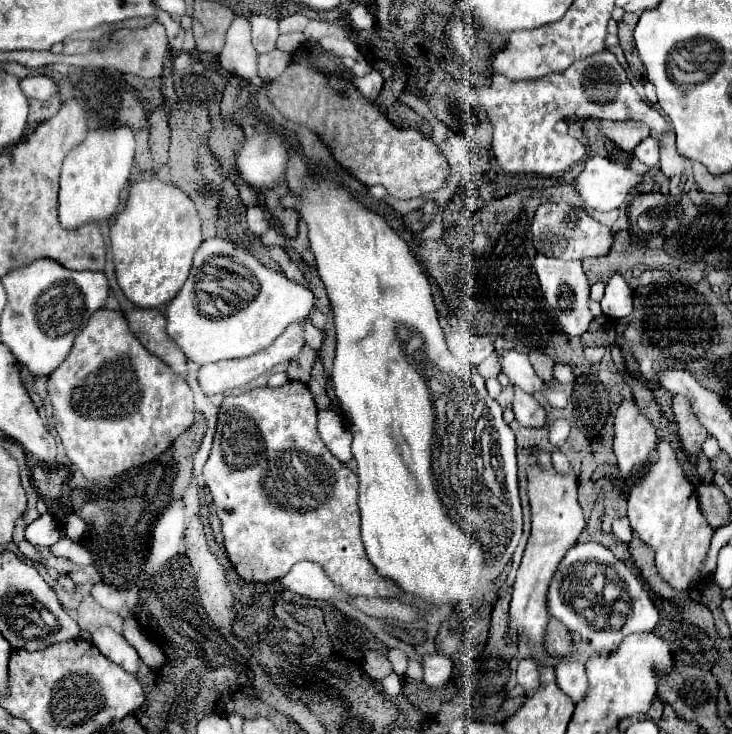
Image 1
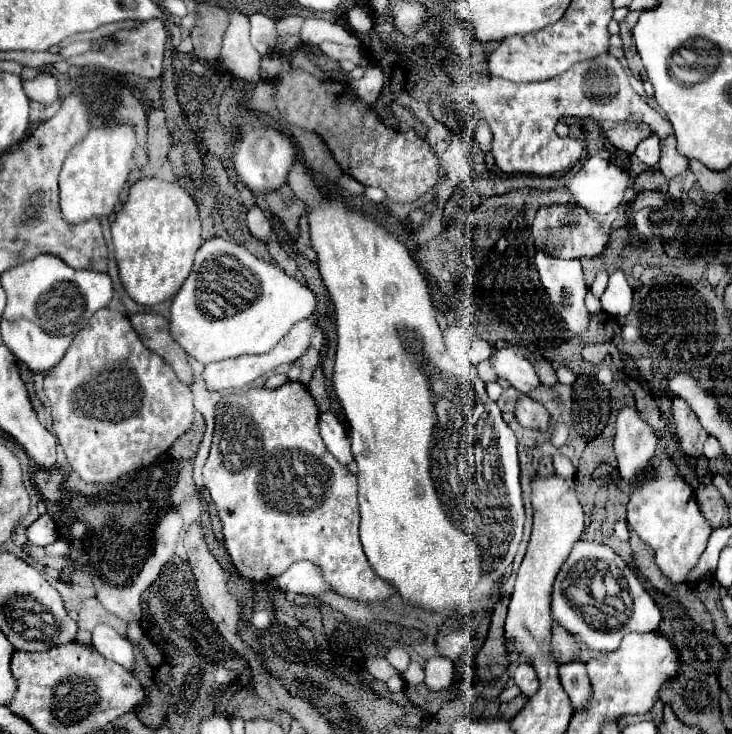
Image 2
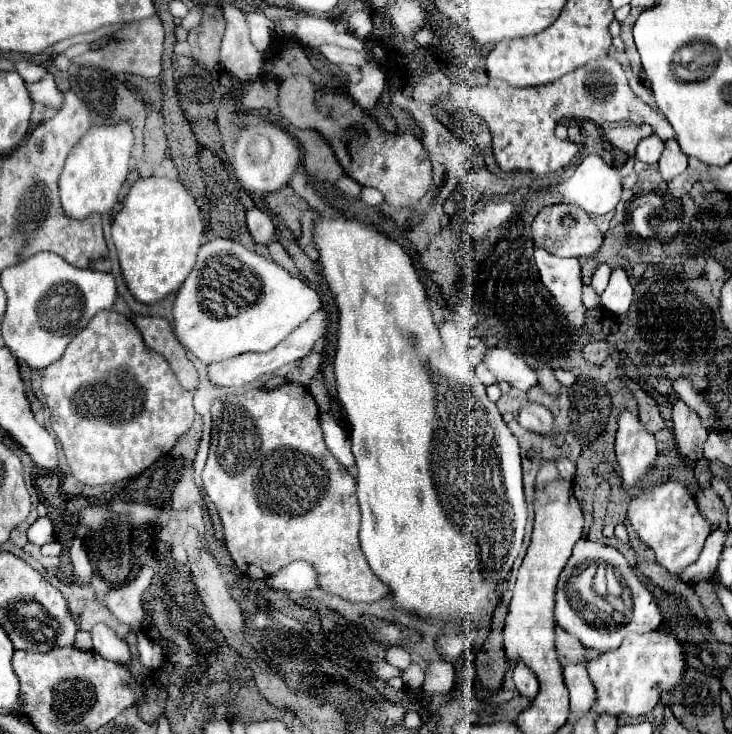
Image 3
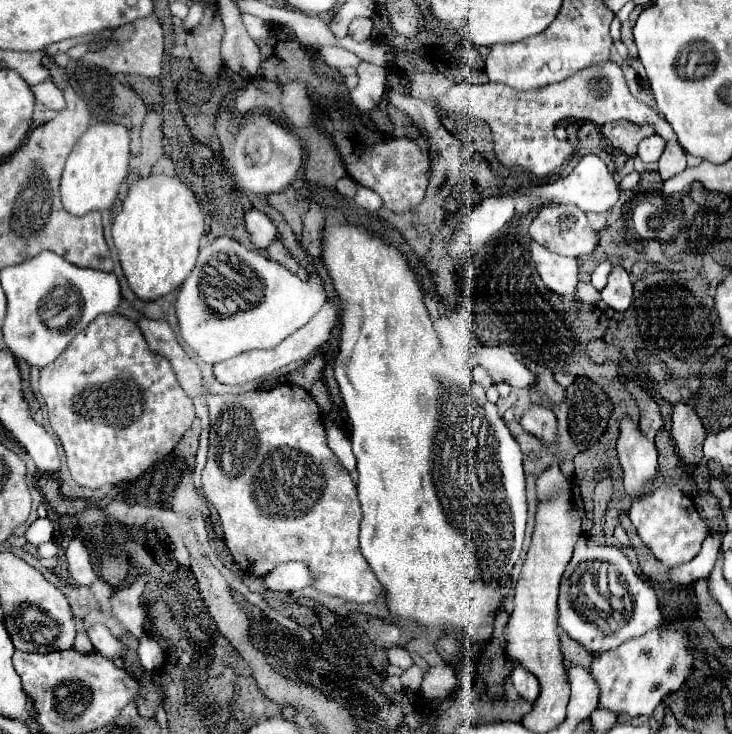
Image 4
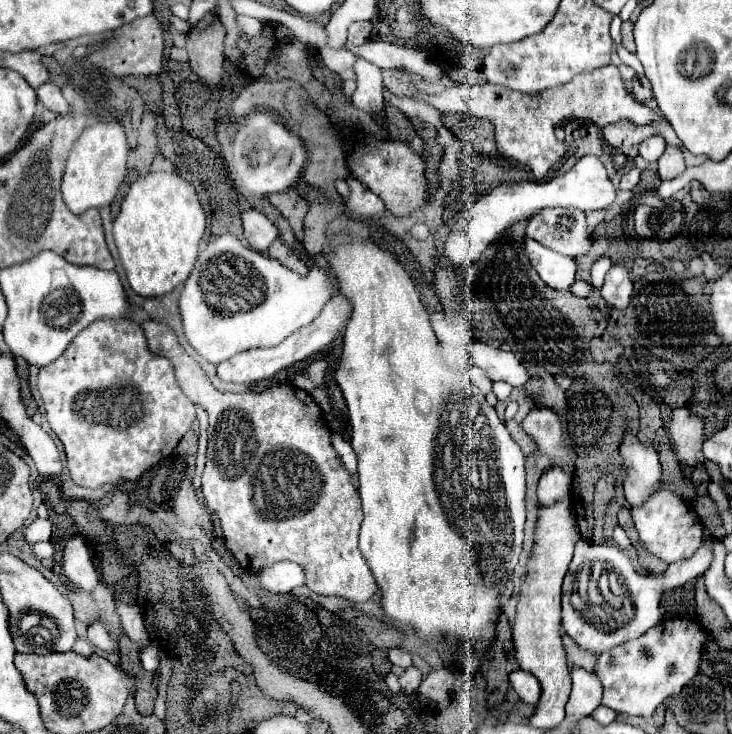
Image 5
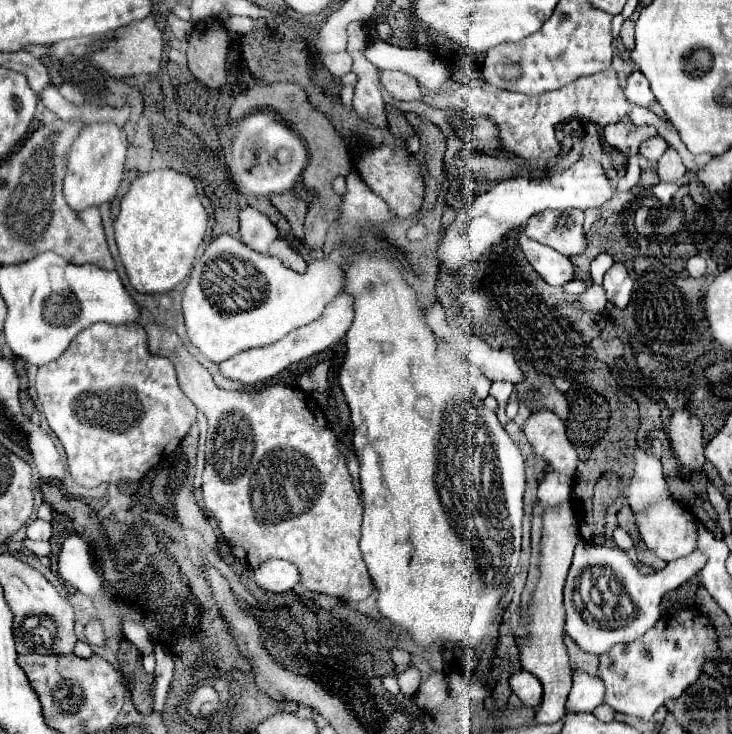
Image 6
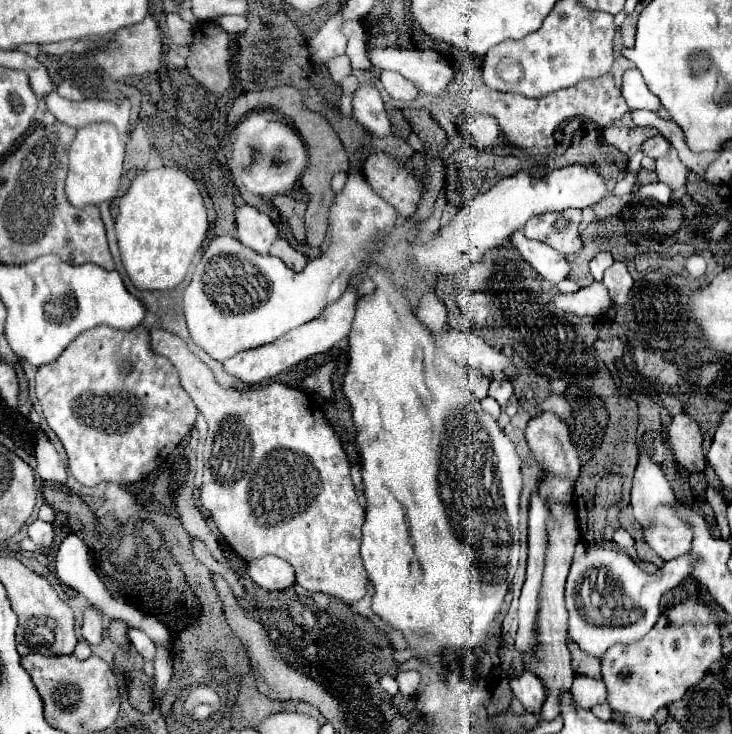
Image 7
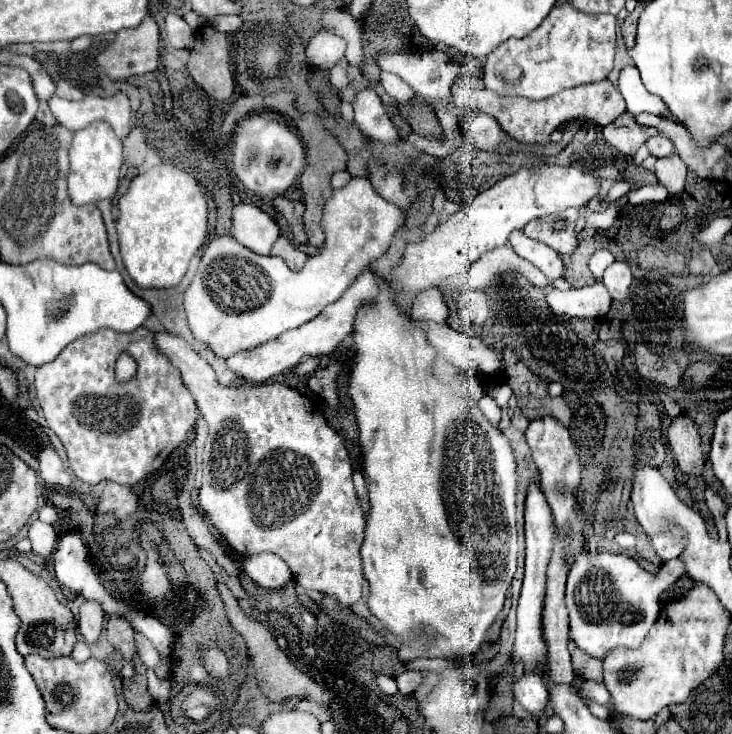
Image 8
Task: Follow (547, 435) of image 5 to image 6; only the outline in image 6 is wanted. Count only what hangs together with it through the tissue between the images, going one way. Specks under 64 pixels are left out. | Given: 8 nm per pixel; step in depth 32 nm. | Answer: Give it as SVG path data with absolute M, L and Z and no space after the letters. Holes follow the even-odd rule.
M552 412L530 414L524 434L538 458L546 462L552 472L576 478L578 454L566 436L564 422Z

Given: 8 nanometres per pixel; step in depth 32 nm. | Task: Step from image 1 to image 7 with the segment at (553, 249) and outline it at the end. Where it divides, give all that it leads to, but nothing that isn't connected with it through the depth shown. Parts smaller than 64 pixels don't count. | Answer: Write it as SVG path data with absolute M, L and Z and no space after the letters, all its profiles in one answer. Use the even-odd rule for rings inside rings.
M564 210L564 212L552 212L544 216L536 216L528 220L524 226L524 234L528 238L540 240L560 254L574 254L582 248L578 224L582 220L580 210Z

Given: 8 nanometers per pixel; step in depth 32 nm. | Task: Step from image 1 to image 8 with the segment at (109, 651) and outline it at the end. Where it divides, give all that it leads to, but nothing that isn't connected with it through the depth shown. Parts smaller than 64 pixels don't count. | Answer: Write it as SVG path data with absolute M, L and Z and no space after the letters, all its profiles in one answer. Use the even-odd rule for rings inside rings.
M86 600L82 606L80 606L80 618L78 618L78 632L82 634L82 638L90 644L90 642L96 642L100 632L102 632L102 626L104 626L104 608L100 602L96 600Z

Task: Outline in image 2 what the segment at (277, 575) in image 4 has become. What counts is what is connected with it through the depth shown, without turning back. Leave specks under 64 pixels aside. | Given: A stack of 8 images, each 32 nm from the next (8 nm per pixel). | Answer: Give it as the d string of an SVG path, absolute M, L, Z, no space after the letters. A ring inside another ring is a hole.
M296 562L286 572L282 572L282 576L274 576L270 582L284 592L300 594L328 592L328 586L324 584L318 566L314 566L312 562Z

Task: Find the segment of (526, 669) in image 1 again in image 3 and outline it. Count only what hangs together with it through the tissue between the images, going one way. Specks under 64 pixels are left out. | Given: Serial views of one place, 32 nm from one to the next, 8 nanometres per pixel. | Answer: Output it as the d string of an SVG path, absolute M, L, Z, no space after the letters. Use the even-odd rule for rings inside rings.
M522 662L514 668L514 684L516 684L516 690L526 696L528 700L534 700L536 698L536 692L538 692L538 678L534 676L534 672L530 668L526 668Z

